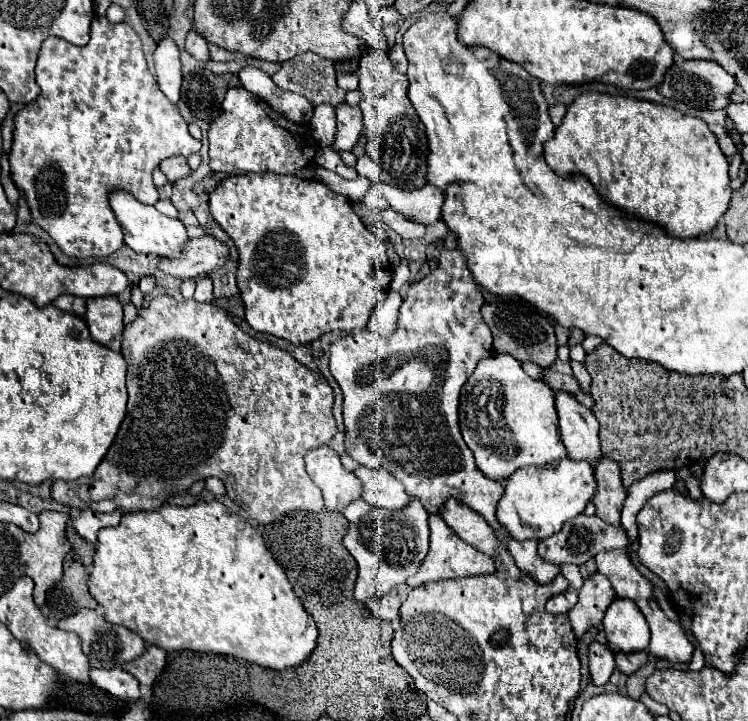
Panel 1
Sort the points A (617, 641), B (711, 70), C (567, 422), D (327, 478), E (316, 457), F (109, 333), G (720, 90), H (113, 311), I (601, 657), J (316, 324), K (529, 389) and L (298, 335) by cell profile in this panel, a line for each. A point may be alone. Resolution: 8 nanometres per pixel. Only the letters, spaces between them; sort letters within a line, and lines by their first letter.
A
B G
C
D E
F H
I
J L
K

